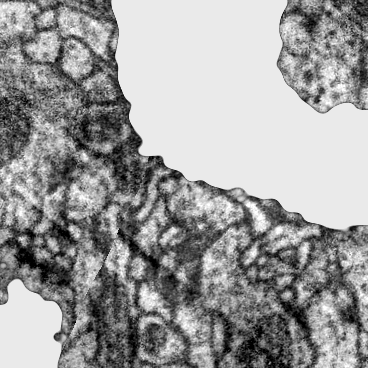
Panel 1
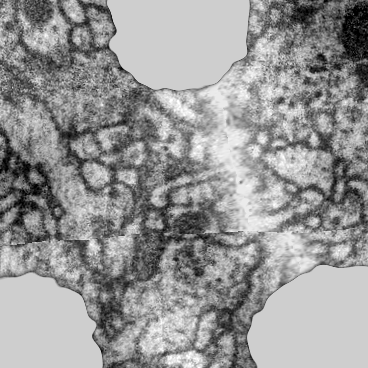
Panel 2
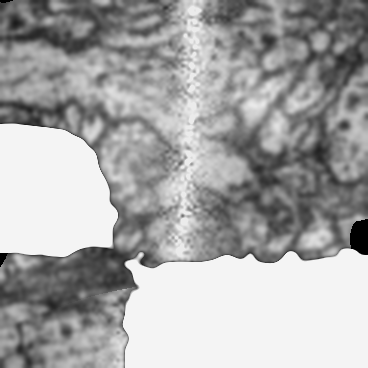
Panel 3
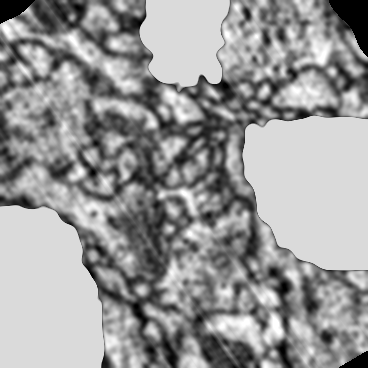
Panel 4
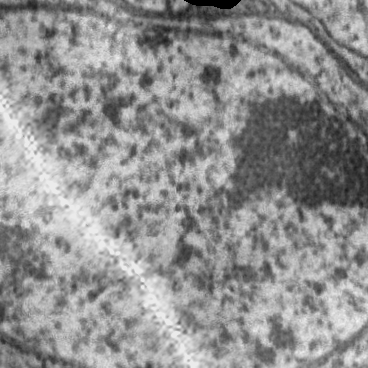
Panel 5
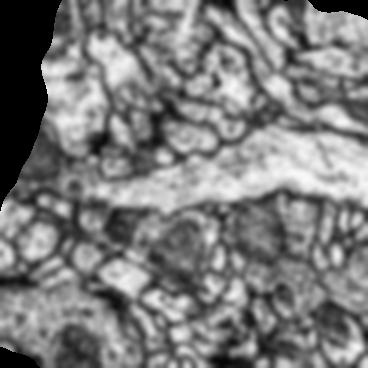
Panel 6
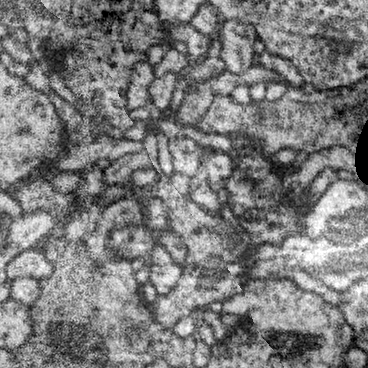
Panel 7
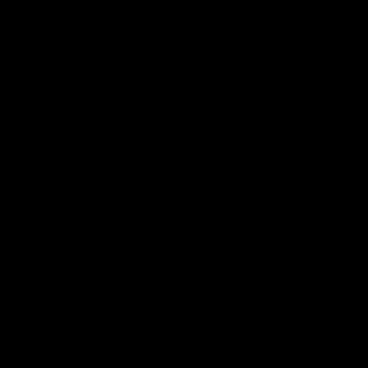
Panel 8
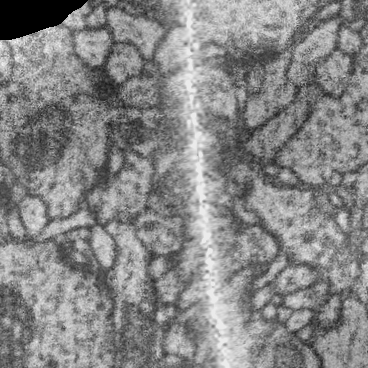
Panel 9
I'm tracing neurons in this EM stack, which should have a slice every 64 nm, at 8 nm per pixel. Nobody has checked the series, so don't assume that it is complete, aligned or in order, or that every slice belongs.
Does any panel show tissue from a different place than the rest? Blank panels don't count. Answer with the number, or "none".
5

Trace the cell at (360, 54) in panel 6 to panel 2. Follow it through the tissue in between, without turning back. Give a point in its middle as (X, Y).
(298, 164)

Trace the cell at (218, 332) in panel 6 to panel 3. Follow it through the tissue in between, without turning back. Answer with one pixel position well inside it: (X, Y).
(153, 231)

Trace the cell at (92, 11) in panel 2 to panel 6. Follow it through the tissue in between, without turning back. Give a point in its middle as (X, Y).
(36, 244)

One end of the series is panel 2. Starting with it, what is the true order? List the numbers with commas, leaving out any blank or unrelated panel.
2, 4, 7, 1, 9, 3, 6

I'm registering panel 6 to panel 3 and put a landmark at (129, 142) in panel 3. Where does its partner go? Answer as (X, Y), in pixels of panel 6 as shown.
(285, 211)

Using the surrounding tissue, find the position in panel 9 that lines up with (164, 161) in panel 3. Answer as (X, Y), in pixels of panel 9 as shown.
(230, 226)

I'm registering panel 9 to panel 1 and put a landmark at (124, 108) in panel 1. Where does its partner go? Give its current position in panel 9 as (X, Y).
(175, 114)

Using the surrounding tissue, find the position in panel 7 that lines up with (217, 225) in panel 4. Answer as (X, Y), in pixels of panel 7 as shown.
(240, 163)

